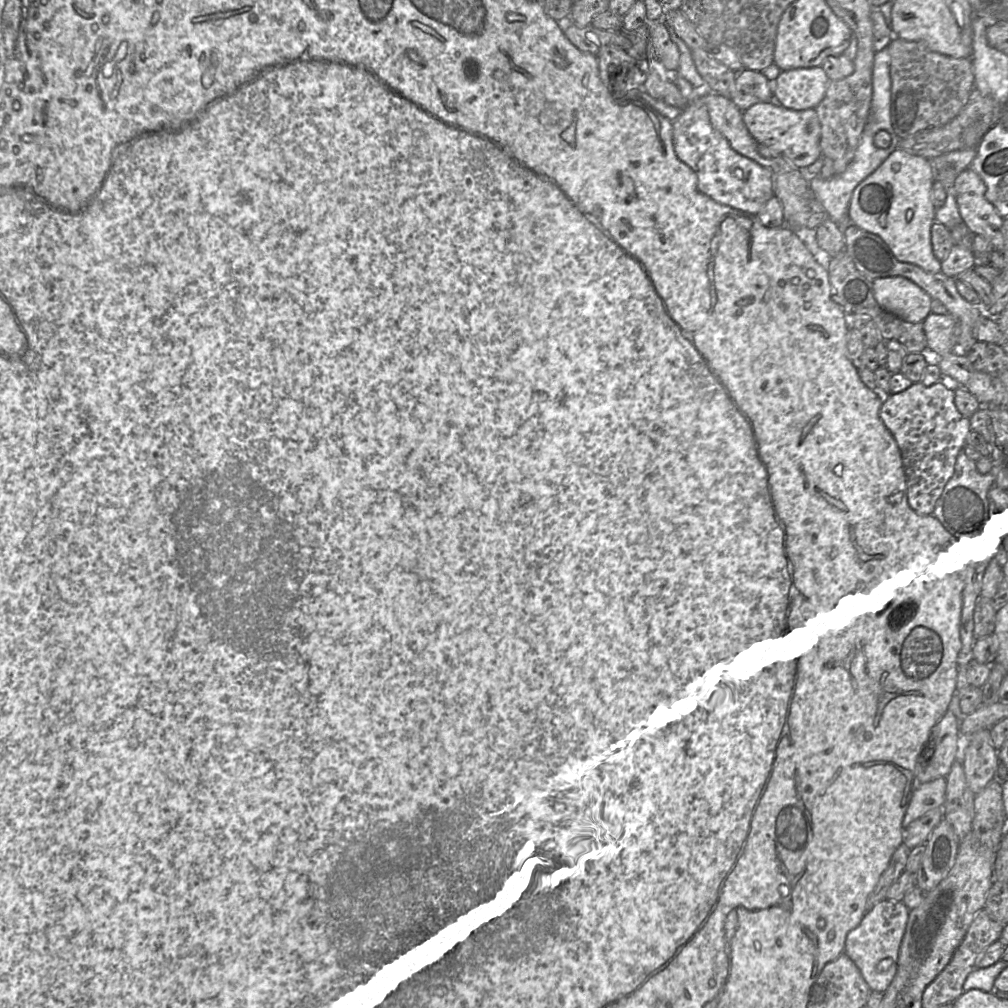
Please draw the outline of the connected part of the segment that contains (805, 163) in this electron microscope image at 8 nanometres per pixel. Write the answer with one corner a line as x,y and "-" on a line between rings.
773,99
756,103
743,111
743,121
759,145
772,148
800,170
804,170
821,157
821,126
815,108
792,110

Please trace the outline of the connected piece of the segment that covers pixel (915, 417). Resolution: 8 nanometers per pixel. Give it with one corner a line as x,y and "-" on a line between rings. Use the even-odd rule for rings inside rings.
919,382
901,393
884,396
881,406
881,419
901,452
909,506
920,516
933,514
971,431
970,420
955,405
954,392
941,382
929,387

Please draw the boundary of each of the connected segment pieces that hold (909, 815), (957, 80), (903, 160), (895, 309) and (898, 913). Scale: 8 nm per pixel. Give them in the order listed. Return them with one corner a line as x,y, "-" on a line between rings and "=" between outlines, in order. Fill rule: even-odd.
936,778
916,785
902,820
905,829
911,822
935,808
942,808
946,800
946,779
=
893,36
887,46
890,56
891,124
900,139
920,131
940,127
954,119
961,111
975,87
975,77
970,58
953,58
930,50
925,44
=
897,148
881,166
854,190
848,210
848,224
879,236
897,260
938,273
941,261
933,253
931,228
936,209
932,203
935,168
931,160
=
902,276
873,280
873,291
883,310
904,321
923,322
932,312
932,298
917,284
=
884,899
868,910
859,925
846,936
844,953
859,968
871,991
884,994
896,975
900,946
908,916
909,909
902,901

